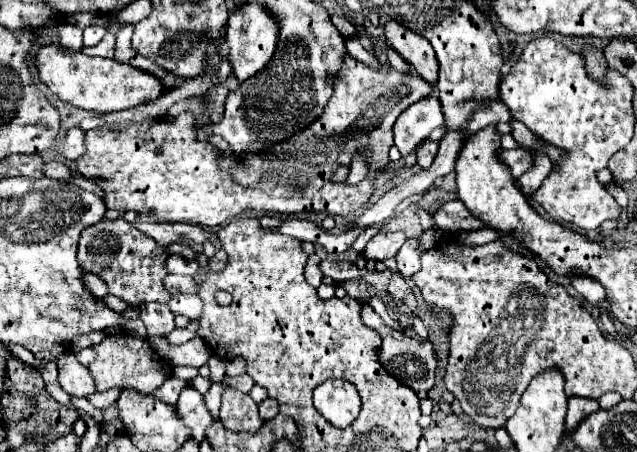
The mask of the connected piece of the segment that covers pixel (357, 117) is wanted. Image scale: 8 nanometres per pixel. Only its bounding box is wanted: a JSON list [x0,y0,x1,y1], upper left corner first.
[77,54,433,228]

